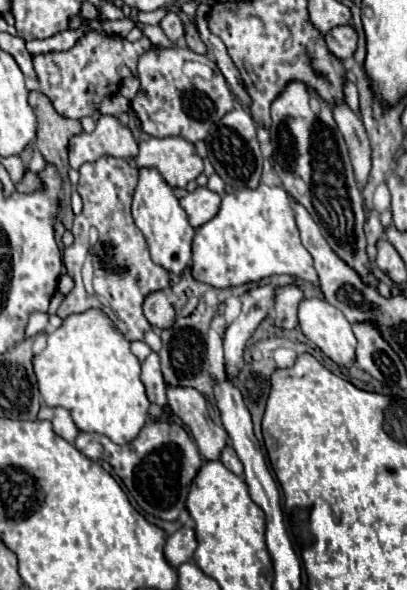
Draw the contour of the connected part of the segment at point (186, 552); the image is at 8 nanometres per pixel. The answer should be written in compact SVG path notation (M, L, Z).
M182 526L172 536L168 536L164 546L164 556L170 562L170 566L178 568L184 562L190 562L194 556L194 550L198 546L196 532L190 526Z

